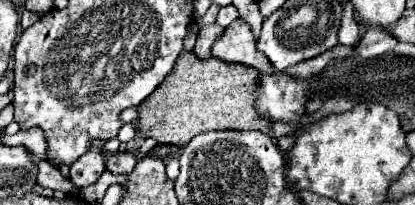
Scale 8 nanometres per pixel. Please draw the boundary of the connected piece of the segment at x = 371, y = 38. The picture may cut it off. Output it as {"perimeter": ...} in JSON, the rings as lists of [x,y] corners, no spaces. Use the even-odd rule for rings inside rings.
{"perimeter":[[[368,29],[364,33],[364,37],[358,41],[358,45],[354,47],[354,51],[356,51],[356,55],[370,59],[370,57],[378,57],[386,51],[392,51],[396,45],[398,45],[398,39],[394,35],[390,35],[382,29]]]}

